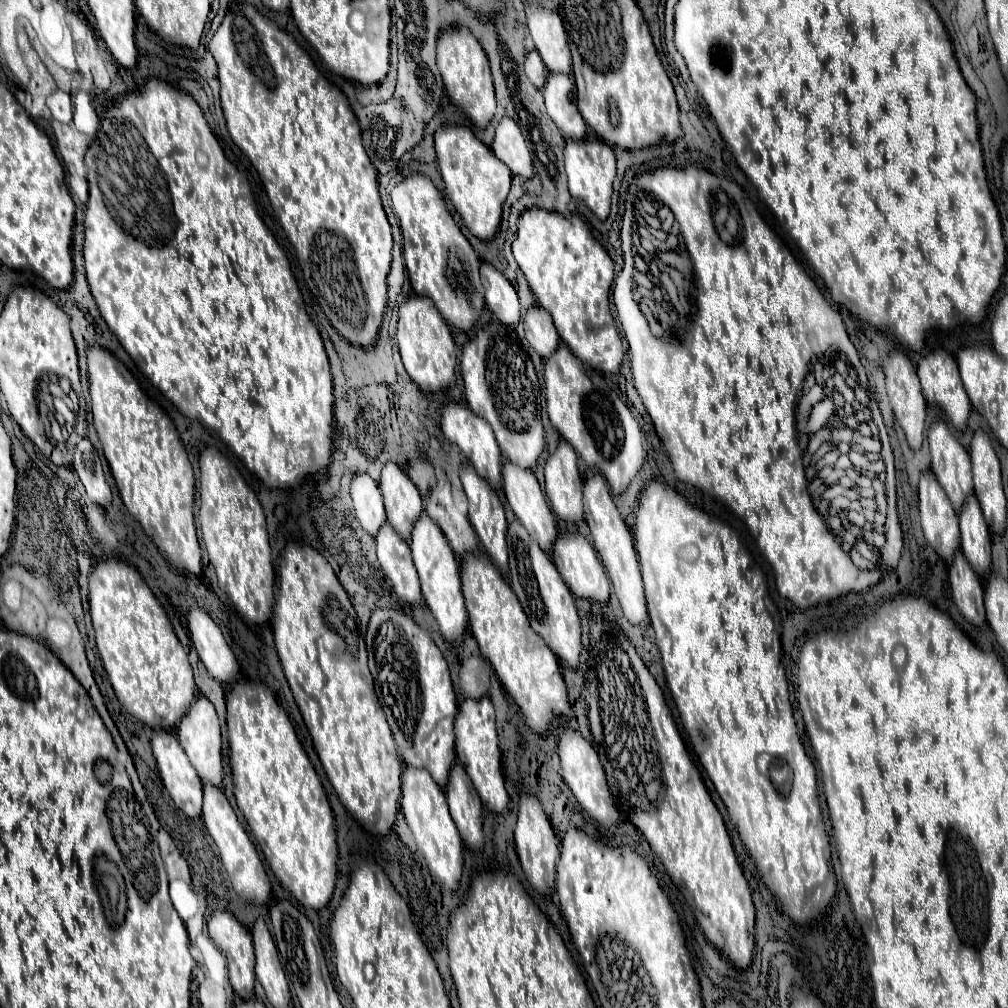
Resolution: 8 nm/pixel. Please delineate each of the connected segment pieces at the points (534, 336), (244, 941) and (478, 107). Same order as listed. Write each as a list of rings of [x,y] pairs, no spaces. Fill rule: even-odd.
[[[535,305],[525,313],[523,325],[525,325],[525,337],[535,349],[535,353],[541,355],[541,359],[547,359],[559,345],[559,335],[555,331],[555,325],[551,323],[551,315],[547,315],[543,307]]]
[[[217,911],[207,921],[209,937],[227,957],[229,981],[241,999],[253,997],[255,955],[251,933],[227,911]]]
[[[449,27],[439,35],[437,41],[437,67],[443,77],[443,85],[451,103],[463,111],[473,125],[487,127],[487,123],[495,115],[495,91],[491,69],[487,63],[485,51],[479,47],[479,41],[471,35],[471,31],[463,31],[463,27]]]

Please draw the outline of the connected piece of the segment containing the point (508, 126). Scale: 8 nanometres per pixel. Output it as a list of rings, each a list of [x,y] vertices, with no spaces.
[[[503,117],[497,125],[497,133],[491,145],[495,157],[503,161],[513,175],[529,179],[533,175],[533,161],[525,137],[519,125],[511,117]]]

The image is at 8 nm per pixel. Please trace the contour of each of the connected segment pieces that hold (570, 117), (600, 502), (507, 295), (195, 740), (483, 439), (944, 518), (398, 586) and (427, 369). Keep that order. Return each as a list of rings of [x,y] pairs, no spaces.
[[[551,73],[543,87],[543,97],[547,113],[555,121],[563,137],[579,141],[587,133],[587,125],[583,123],[583,117],[579,115],[579,109],[573,101],[573,91],[573,79],[569,75]]]
[[[599,473],[589,477],[583,485],[583,507],[585,507],[585,521],[587,521],[591,537],[593,537],[593,545],[595,545],[595,549],[603,561],[603,567],[613,583],[613,589],[621,603],[623,615],[633,625],[645,625],[647,623],[647,607],[645,607],[641,569],[639,569],[639,561],[637,561],[637,551],[633,547],[633,537],[611,499],[605,479]]]
[[[481,265],[481,283],[485,285],[485,299],[491,313],[503,325],[517,325],[519,321],[519,297],[515,287],[491,265]]]
[[[199,695],[195,699],[195,703],[191,705],[191,709],[187,711],[187,715],[179,721],[177,725],[177,737],[181,747],[185,749],[189,761],[193,763],[193,767],[197,769],[199,777],[203,783],[211,783],[215,787],[221,787],[223,781],[223,759],[221,759],[221,731],[219,731],[219,719],[215,713],[215,707],[211,705],[211,701],[203,695]]]
[[[449,403],[441,415],[441,429],[443,429],[443,435],[449,441],[453,441],[461,449],[461,453],[471,461],[477,475],[481,479],[485,479],[491,489],[499,491],[501,483],[503,483],[503,479],[501,479],[501,451],[499,451],[499,445],[493,437],[491,427],[487,427],[487,421],[477,417],[475,413],[471,413],[471,409],[465,405]]]
[[[925,471],[919,481],[919,515],[925,539],[949,565],[959,551],[959,519],[931,471]]]
[[[385,523],[377,537],[377,557],[381,563],[381,569],[385,573],[385,579],[391,583],[393,593],[411,605],[421,603],[421,589],[417,571],[413,567],[411,549],[409,545],[399,539],[399,535],[393,531],[389,523]]]
[[[411,295],[401,303],[397,323],[397,347],[405,371],[421,391],[437,393],[455,383],[455,343],[447,323],[439,315],[439,311],[435,311],[435,305],[429,303],[429,299],[421,295]]]

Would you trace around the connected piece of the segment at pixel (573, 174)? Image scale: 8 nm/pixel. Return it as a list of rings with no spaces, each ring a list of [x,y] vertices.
[[[585,139],[585,141],[567,141],[565,145],[565,171],[569,193],[581,199],[601,221],[609,215],[611,195],[613,195],[613,179],[615,179],[615,153],[613,149],[599,141],[599,139]]]

